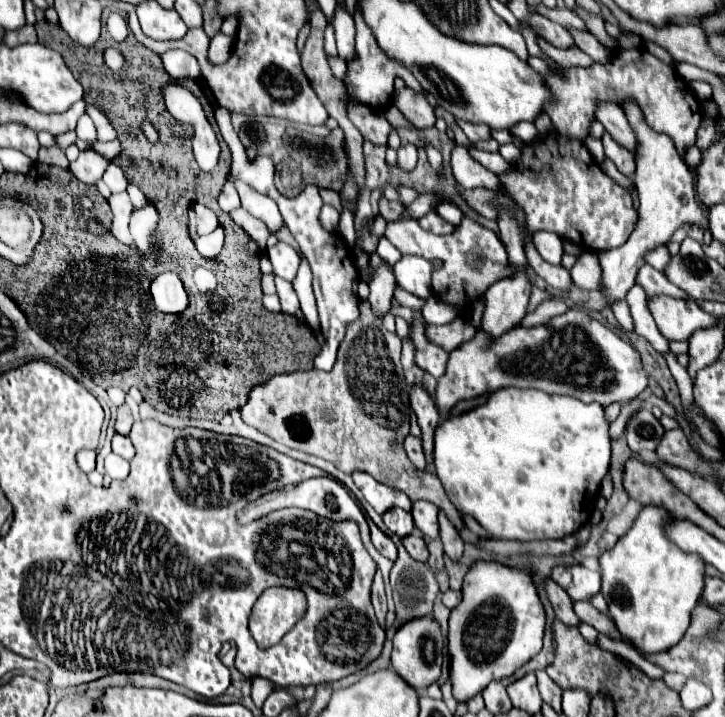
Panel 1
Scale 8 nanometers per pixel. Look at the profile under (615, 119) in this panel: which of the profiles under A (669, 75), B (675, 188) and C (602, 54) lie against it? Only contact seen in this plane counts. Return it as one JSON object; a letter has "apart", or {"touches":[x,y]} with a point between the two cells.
{"A":{"touches":[604,100]},"B":{"touches":[630,126]},"C":"apart"}

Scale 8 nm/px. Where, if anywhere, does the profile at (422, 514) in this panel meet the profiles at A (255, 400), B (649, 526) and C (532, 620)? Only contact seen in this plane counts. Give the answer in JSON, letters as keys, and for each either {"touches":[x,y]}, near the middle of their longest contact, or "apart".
{"A":{"touches":[428,501]},"B":"apart","C":"apart"}

